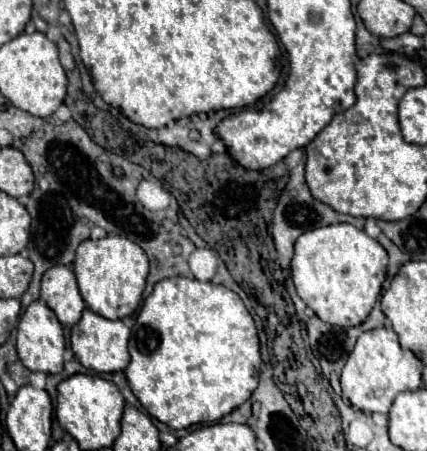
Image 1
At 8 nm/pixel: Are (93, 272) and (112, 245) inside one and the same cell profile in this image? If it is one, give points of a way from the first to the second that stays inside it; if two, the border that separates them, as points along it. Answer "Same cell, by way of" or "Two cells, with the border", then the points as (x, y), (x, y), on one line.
Same cell, by way of (112, 262)

